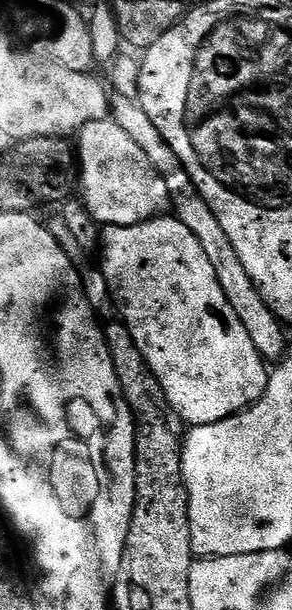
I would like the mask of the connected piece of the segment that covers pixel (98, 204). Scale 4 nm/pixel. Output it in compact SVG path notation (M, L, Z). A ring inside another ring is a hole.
M111 117L93 121L78 131L77 166L82 203L99 225L128 227L162 216L168 210L165 181L153 169L149 157L141 153L141 145Z

